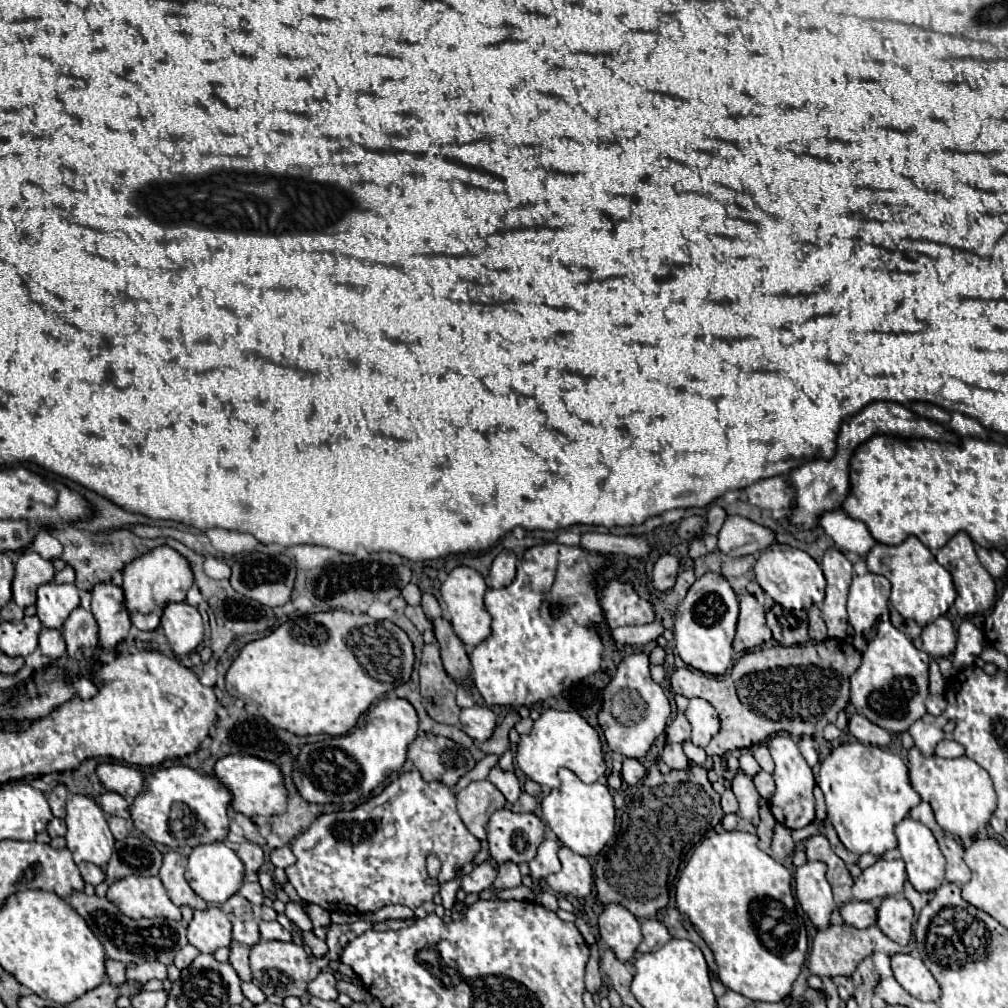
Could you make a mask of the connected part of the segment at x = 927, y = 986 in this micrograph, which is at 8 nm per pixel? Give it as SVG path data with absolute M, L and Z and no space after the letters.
M893 954L891 968L893 968L895 980L917 1000L925 1000L925 1002L939 1000L941 988L933 978L933 974L925 968L921 958L915 958L911 954Z

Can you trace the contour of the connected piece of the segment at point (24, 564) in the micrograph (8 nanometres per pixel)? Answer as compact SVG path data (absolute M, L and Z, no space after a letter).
M23 552L15 564L15 578L13 578L13 600L17 606L27 608L35 604L35 592L39 586L53 580L53 564L37 556L37 552Z

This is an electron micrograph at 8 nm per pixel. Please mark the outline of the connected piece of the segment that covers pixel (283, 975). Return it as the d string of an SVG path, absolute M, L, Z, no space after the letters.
M261 940L251 948L251 972L253 984L257 984L265 994L273 992L281 998L287 996L303 996L307 992L307 984L322 970L329 967L327 957L313 958L305 952L301 944L295 942L279 942L279 940Z

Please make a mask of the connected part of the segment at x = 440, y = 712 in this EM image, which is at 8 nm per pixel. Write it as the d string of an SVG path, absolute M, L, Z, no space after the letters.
M427 644L421 658L421 702L431 720L447 726L459 726L461 708L455 702L457 682L445 672L439 656L439 644Z

